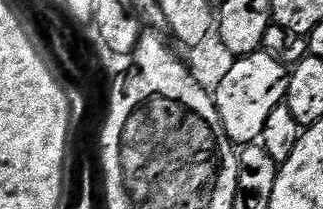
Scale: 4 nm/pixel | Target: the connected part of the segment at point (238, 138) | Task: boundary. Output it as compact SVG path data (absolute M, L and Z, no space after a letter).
M264 50L235 58L232 69L224 76L224 81L212 91L218 116L224 125L224 133L231 143L249 145L261 140L264 125L272 114L272 109L286 102L289 80L287 64L280 62Z

